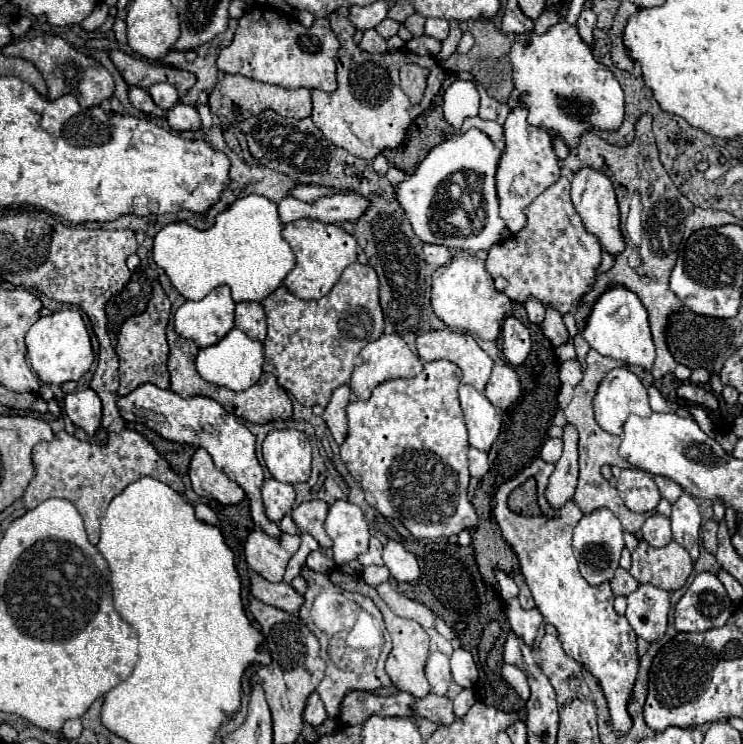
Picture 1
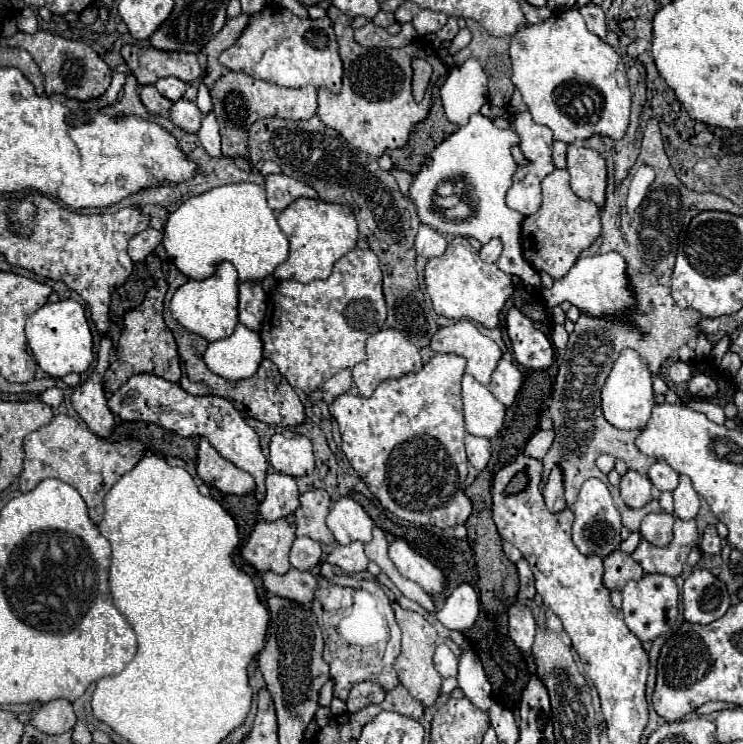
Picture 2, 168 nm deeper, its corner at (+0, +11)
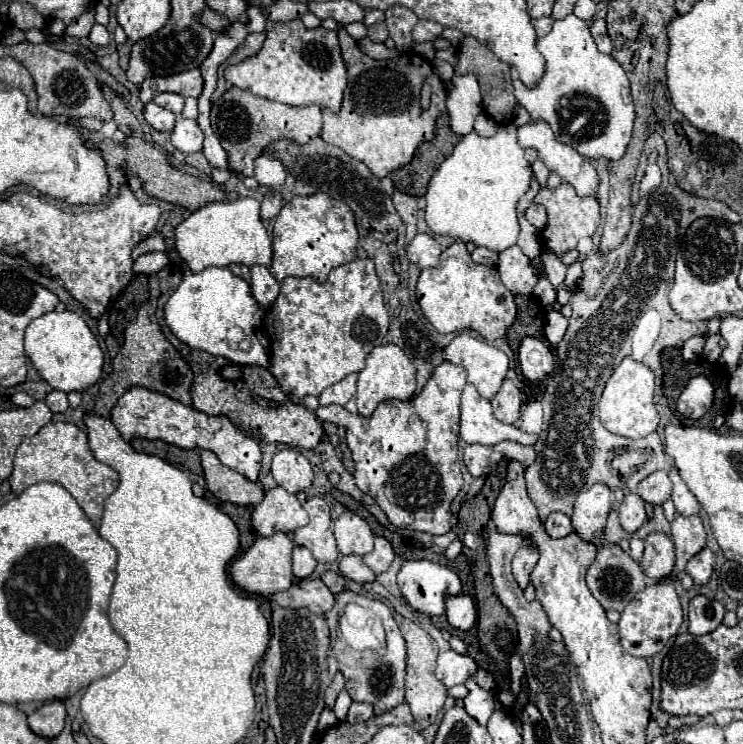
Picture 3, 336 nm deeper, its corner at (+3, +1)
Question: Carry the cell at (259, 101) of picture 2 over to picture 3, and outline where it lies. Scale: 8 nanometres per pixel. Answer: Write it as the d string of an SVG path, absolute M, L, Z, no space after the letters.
M230 88L226 90L214 104L212 104L212 130L218 136L222 148L228 154L228 170L254 176L256 158L264 150L266 144L278 138L290 138L298 144L310 142L314 136L320 134L322 128L322 114L320 106L288 106L280 102L272 102L252 94L250 90Z

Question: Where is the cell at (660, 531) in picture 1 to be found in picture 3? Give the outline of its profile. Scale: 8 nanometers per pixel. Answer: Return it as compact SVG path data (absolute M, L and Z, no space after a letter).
M652 532L644 540L644 546L644 558L640 562L642 570L656 582L664 582L662 578L666 578L674 568L674 544L670 536Z

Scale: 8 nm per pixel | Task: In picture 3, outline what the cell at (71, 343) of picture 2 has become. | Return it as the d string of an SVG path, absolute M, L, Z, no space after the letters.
M70 310L62 312L48 312L36 320L32 320L26 328L24 334L24 348L26 354L30 356L34 368L38 374L54 388L62 392L82 392L88 386L92 386L100 374L102 374L102 364L104 364L104 354L86 326L86 322Z

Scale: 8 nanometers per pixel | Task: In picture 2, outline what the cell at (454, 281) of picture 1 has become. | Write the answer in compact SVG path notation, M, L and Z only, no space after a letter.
M455 238L447 252L439 258L431 258L425 266L425 286L431 296L433 308L439 316L461 320L469 318L485 328L495 328L499 324L499 312L507 298L513 294L511 276L501 272L497 264L487 264L479 258L479 252L471 248L467 238Z

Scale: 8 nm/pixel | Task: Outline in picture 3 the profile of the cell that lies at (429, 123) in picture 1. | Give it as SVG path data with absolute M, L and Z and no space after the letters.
M440 114L436 120L434 138L418 146L418 152L408 166L402 166L390 174L394 188L412 196L422 196L426 192L430 176L438 170L440 162L444 162L444 158L454 150L458 142L460 136L450 130L448 116Z

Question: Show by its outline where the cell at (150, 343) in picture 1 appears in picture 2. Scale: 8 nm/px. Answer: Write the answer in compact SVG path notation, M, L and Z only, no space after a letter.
M153 270L155 286L147 292L143 304L125 314L125 328L119 338L119 346L115 352L115 360L103 374L103 390L115 392L121 384L125 384L135 374L155 374L169 382L179 382L181 368L179 368L179 354L177 344L171 330L163 322L163 298L167 292L167 282L159 270Z

